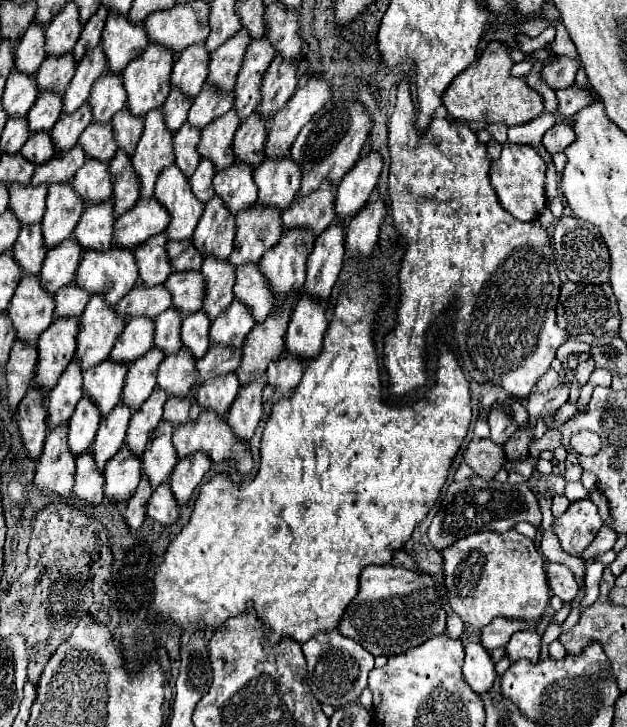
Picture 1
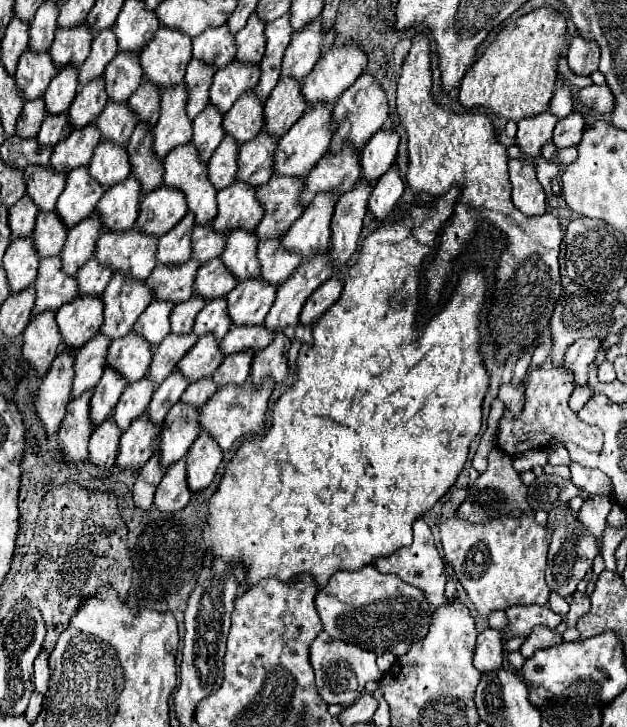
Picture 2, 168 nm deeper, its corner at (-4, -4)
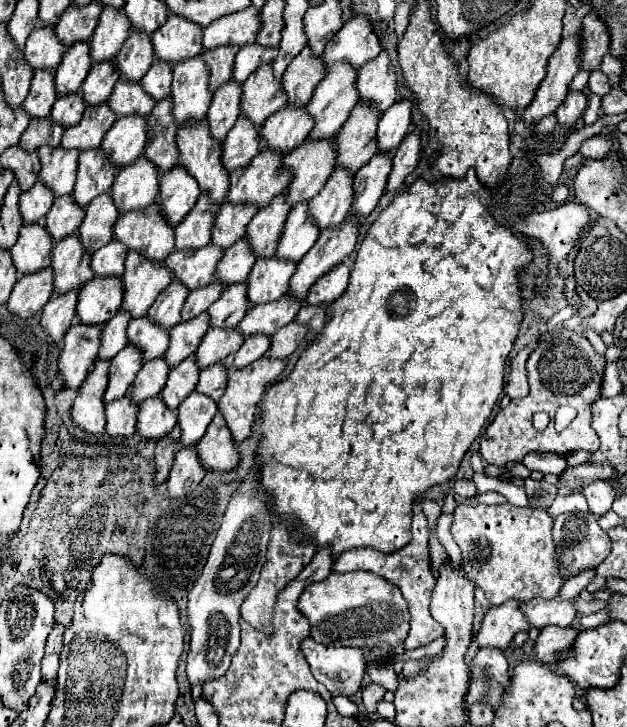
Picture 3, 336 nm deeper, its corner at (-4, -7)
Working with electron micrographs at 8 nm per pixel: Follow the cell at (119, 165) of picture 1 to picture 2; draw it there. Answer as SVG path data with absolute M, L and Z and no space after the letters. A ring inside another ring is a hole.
M136 125L126 145L126 151L128 151L132 175L142 187L142 195L158 189L162 183L164 167L152 151L152 131L148 129L148 125Z

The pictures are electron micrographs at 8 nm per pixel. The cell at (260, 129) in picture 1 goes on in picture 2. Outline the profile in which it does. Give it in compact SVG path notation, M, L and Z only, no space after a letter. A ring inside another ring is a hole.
M280 79L268 101L264 103L264 133L270 133L276 141L286 133L306 111L306 101L300 95L302 83L294 79Z

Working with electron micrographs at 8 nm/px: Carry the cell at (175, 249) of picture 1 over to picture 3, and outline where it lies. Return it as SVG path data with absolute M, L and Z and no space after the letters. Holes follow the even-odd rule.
M224 204L212 228L212 244L230 248L234 242L238 242L246 234L246 224L254 212L258 212L258 208L250 208L250 204L244 204L242 208L238 208L238 204Z

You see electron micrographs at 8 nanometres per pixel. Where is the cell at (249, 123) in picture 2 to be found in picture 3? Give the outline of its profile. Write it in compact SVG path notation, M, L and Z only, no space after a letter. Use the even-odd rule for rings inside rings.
M272 64L260 66L244 82L242 94L242 112L262 126L268 116L282 110L288 104L286 92L282 92L282 80L274 78Z

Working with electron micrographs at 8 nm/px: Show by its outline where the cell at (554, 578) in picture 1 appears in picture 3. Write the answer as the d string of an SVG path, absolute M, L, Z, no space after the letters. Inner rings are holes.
M566 512L560 514L554 520L554 544L556 544L556 556L560 560L562 572L566 572L566 578L576 576L584 568L596 568L604 556L610 552L610 536L598 526L598 520L592 512Z

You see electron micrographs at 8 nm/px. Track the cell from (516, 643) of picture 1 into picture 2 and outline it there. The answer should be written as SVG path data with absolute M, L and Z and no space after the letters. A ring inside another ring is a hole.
M534 627L532 633L524 639L522 647L520 647L520 653L528 659L534 655L536 649L548 649L548 647L554 647L554 645L560 645L562 643L562 635L552 631L552 629L546 629L546 627Z

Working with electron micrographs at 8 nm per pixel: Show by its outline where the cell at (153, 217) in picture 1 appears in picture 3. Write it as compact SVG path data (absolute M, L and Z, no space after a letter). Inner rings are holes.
M182 164L164 172L160 178L160 194L156 202L162 206L164 216L172 226L178 226L182 218L194 208L198 200L198 184L194 184L194 176L182 168Z

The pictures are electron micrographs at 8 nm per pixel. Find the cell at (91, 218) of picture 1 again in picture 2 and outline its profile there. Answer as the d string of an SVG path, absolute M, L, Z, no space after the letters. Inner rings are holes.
M130 175L126 181L106 189L102 199L96 205L104 231L130 231L138 217L140 203L140 185Z

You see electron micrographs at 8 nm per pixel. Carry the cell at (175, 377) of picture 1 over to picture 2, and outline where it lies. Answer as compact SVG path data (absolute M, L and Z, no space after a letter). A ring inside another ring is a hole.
M200 337L198 343L180 359L178 371L192 383L202 377L212 377L224 355L218 351L218 341L214 337Z

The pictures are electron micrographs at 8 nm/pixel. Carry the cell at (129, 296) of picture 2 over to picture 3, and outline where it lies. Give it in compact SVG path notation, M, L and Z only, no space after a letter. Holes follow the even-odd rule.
M128 252L126 272L122 278L124 278L122 308L128 310L132 318L140 318L146 316L156 296L172 282L174 276L170 276L170 272L162 268L162 264L150 264L146 256Z

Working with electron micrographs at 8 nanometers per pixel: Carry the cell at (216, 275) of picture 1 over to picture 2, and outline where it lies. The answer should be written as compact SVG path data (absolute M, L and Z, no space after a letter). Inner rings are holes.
M236 229L226 237L226 247L220 255L220 261L236 277L238 283L260 275L256 261L256 245L258 241L254 233L242 229Z

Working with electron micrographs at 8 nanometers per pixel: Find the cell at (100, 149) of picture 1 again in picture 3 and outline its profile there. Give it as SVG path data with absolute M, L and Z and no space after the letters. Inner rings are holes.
M118 80L114 86L114 92L110 94L110 108L118 116L128 116L128 114L140 114L148 116L156 104L152 96L146 96L146 90L140 84L126 84L126 80Z

